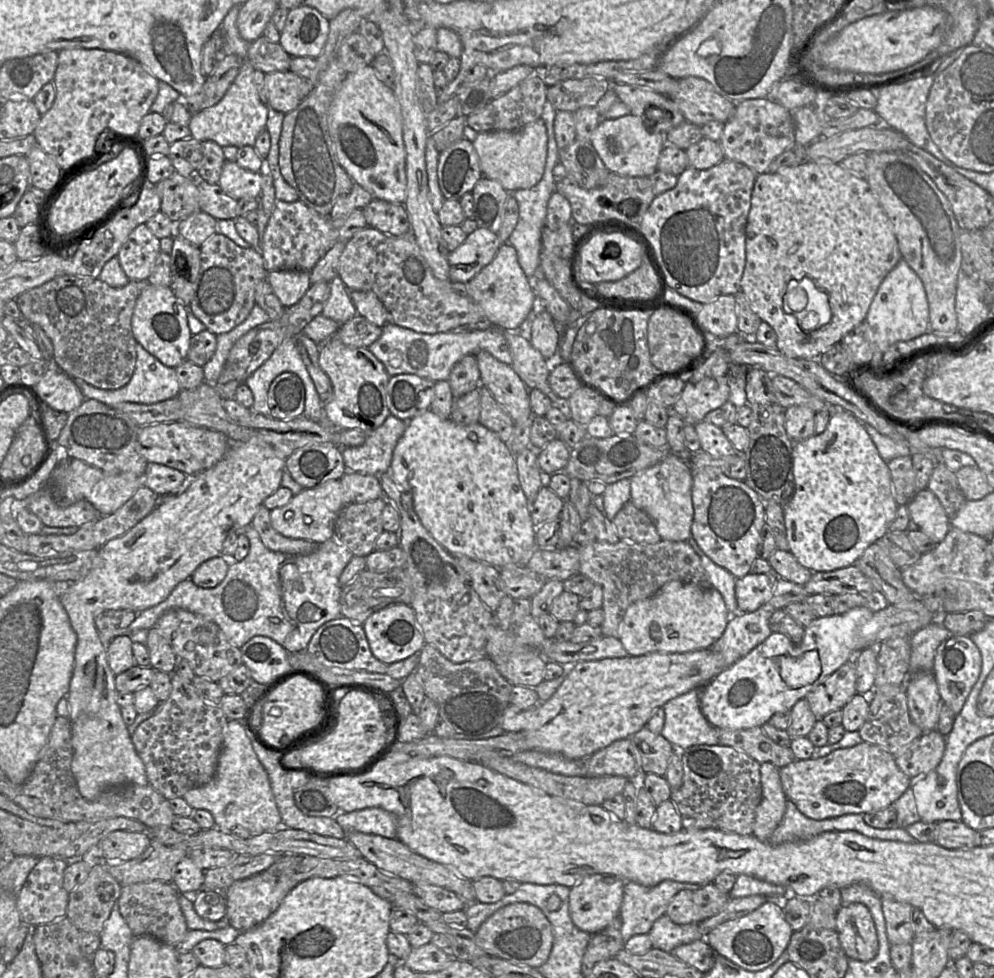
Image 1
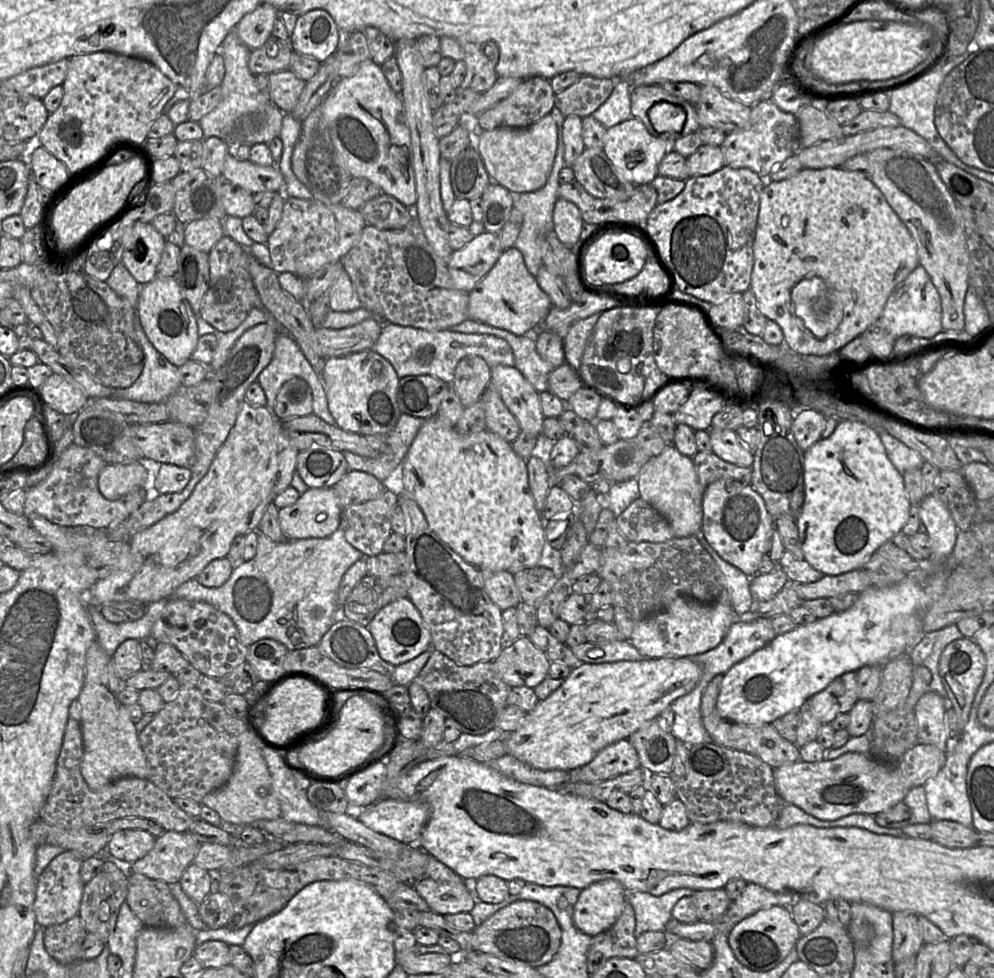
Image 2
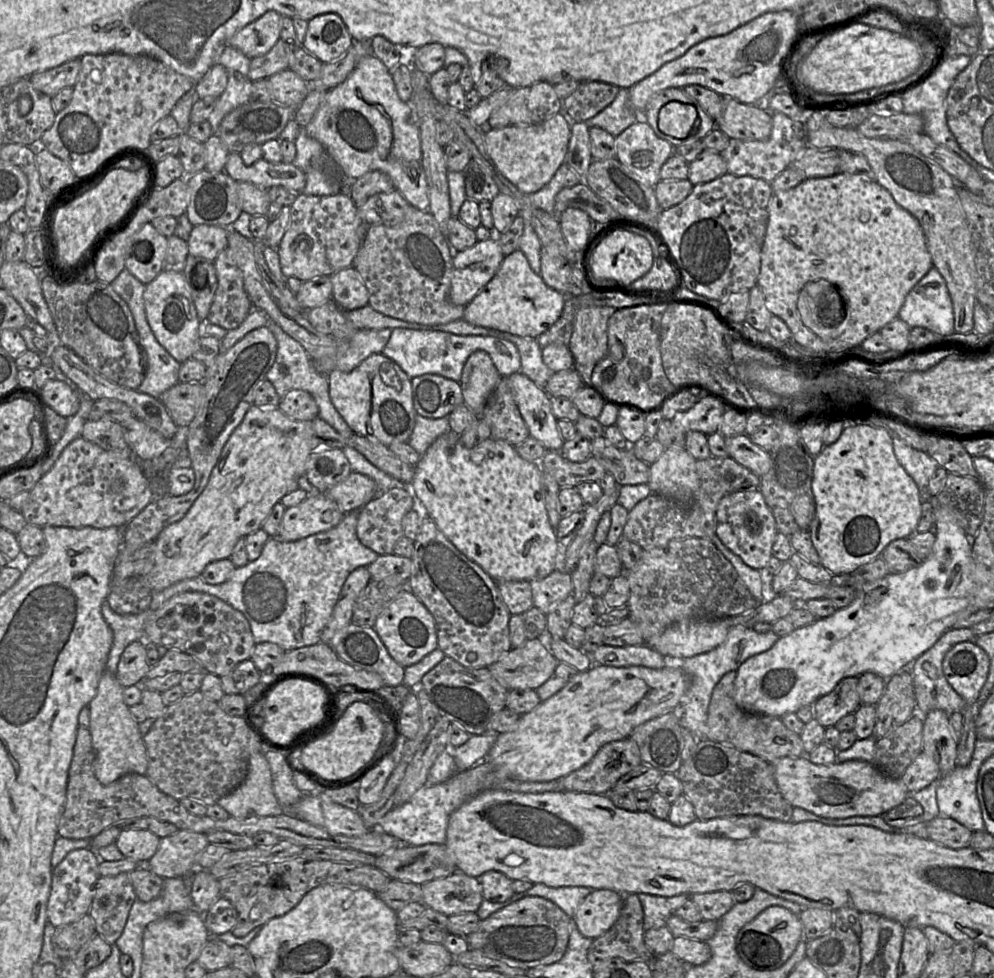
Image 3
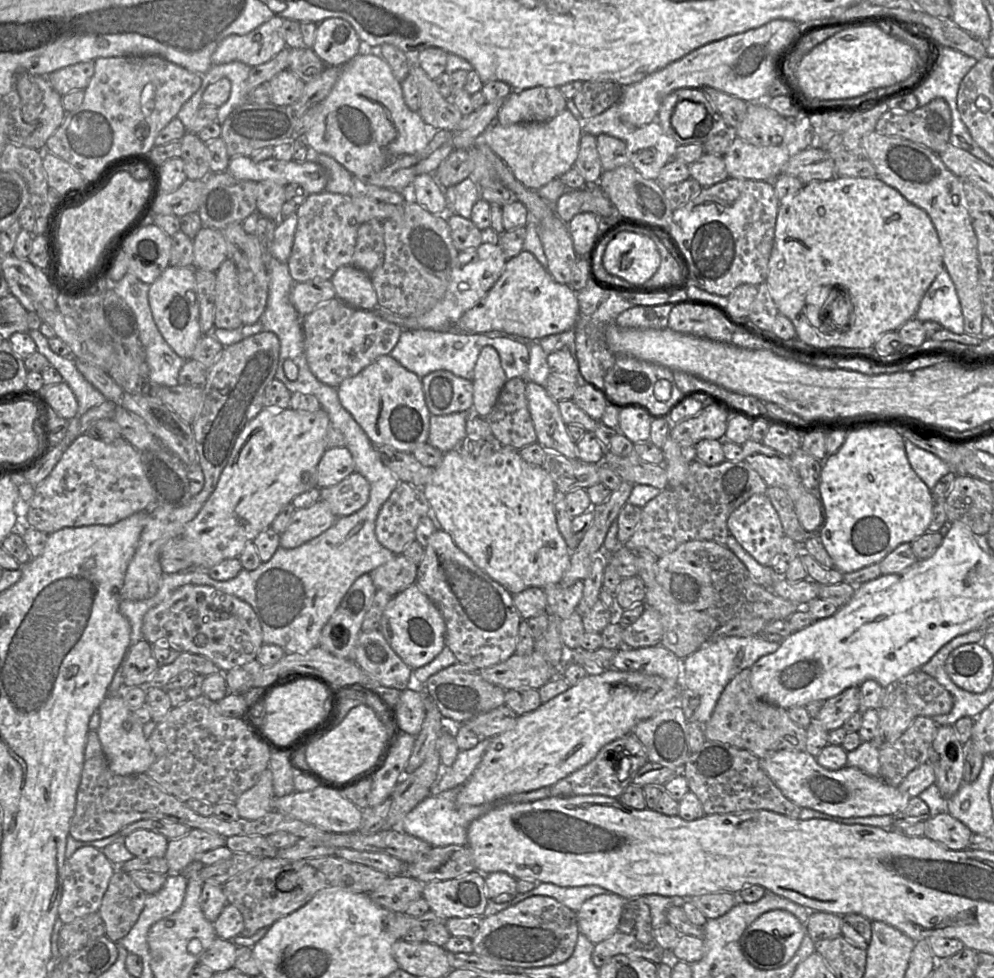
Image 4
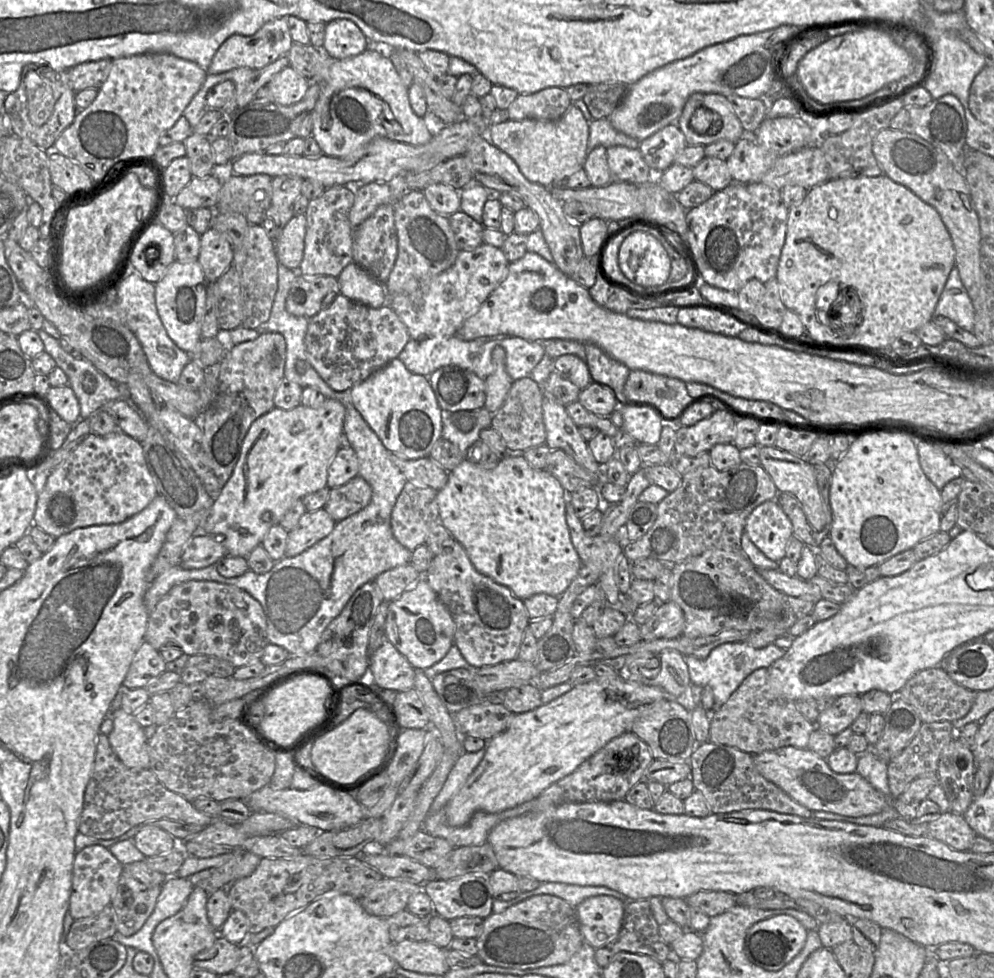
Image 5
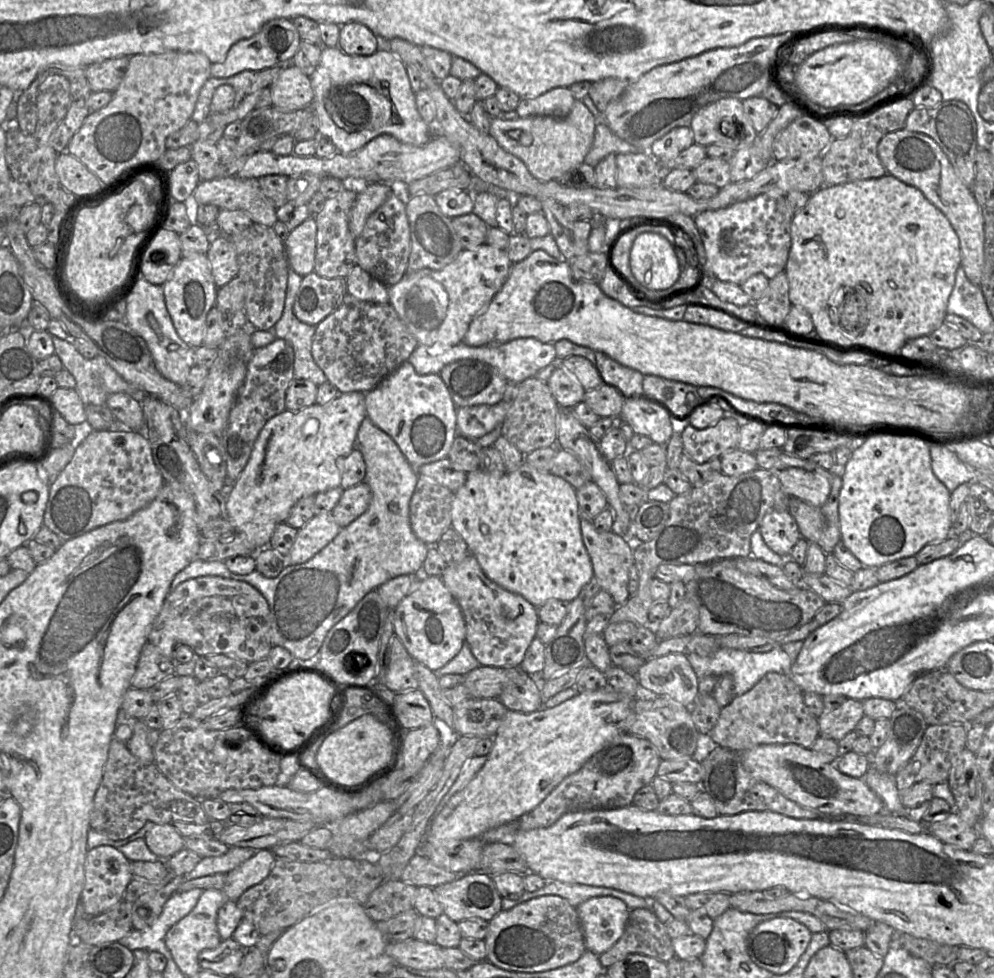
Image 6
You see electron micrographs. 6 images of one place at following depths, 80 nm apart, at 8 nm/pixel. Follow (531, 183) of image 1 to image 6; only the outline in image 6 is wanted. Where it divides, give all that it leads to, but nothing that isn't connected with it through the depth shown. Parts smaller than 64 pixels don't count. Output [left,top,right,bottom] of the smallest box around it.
[489,100,598,182]

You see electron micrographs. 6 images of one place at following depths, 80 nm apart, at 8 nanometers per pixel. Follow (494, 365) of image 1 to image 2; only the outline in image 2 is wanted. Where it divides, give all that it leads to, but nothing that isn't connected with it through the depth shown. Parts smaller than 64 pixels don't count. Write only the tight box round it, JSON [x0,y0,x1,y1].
[491,365,545,436]

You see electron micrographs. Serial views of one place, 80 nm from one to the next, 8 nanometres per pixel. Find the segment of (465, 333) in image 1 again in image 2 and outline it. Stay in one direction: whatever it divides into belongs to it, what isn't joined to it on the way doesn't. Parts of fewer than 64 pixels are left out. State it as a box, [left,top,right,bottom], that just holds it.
[372,323,514,384]

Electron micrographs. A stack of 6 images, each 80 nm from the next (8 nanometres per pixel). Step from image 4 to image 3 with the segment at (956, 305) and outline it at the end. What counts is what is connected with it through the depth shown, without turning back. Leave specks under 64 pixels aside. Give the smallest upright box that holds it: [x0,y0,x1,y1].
[898,268,955,336]

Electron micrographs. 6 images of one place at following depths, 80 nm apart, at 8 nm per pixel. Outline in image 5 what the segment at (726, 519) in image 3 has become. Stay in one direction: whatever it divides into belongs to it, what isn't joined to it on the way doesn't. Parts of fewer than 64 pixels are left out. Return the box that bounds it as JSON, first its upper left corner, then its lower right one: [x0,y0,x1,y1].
[743,500,793,562]

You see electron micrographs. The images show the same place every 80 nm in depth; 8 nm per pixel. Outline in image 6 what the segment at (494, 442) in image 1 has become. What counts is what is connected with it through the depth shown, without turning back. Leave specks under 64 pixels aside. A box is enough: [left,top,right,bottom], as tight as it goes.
[451,462,593,608]

